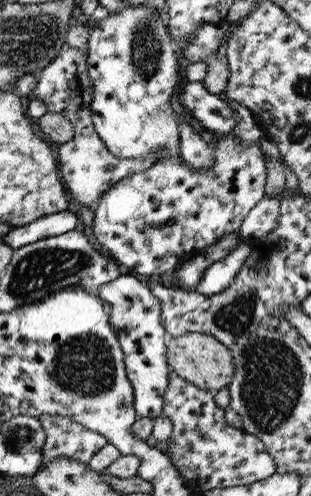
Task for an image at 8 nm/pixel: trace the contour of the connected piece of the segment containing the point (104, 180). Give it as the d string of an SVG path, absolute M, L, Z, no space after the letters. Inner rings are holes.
M63 44L56 58L49 61L39 71L36 80L34 89L27 95L28 100L40 100L46 104L46 112L67 117L73 125L72 139L58 146L58 158L56 159L64 189L68 197L73 197L73 204L94 206L102 194L112 188L116 181L138 173L142 169L148 169L148 166L156 161L159 149L149 151L140 159L114 157L94 131L90 111L92 86L87 76L86 51Z

